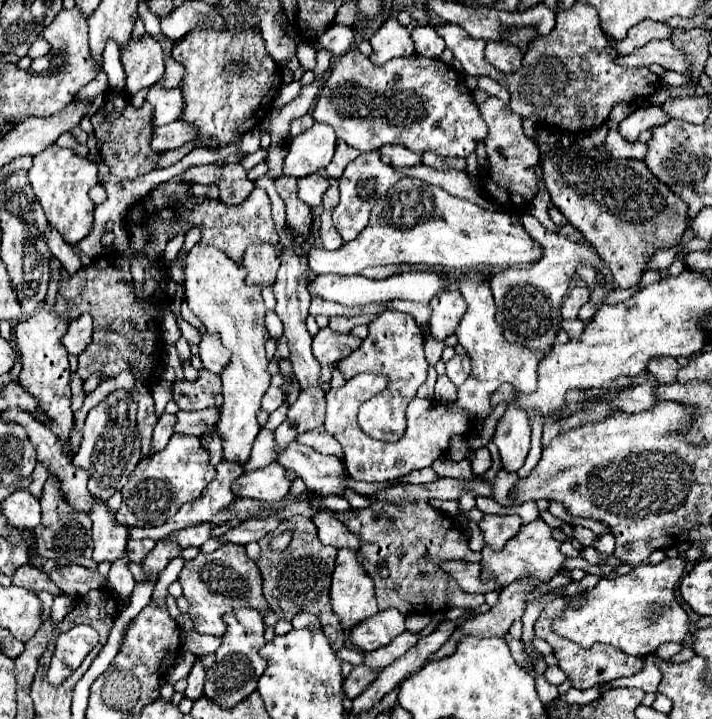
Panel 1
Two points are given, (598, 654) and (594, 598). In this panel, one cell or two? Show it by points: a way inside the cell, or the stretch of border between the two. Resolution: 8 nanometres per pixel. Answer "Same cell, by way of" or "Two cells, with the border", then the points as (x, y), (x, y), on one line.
Two cells, with the border (557, 633), (559, 636), (578, 644), (582, 649), (591, 649), (594, 645), (611, 645), (621, 649), (625, 654), (638, 656)

